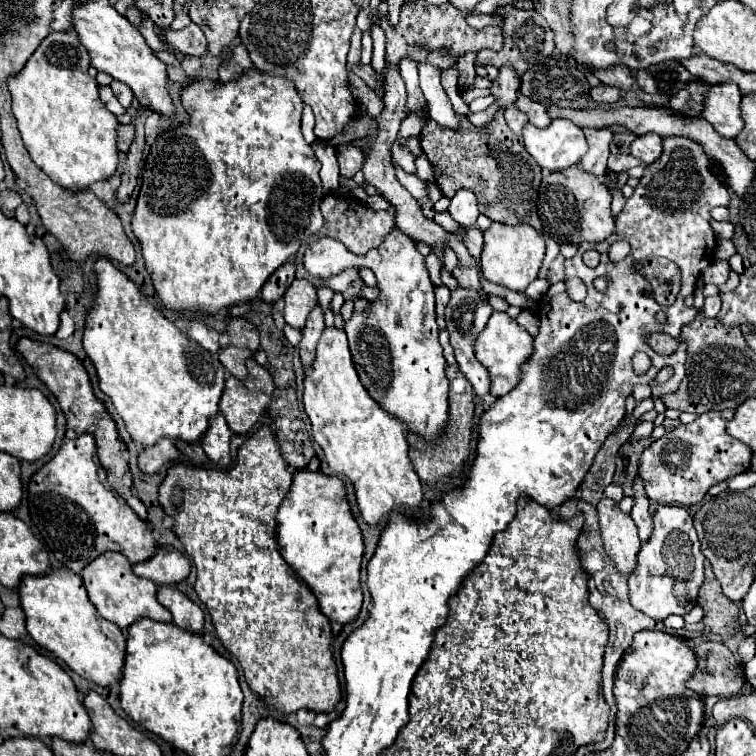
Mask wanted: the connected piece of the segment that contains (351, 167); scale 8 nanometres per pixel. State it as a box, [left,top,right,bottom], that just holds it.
[338,146,362,178]

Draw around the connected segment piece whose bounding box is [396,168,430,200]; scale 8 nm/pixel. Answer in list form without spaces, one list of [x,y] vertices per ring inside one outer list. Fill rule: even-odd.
[[[396,168],[396,174],[398,174],[398,180],[402,182],[402,186],[406,186],[416,200],[422,200],[422,198],[430,200],[430,196],[428,196],[428,182],[418,178],[418,174],[408,174],[408,172],[400,170],[400,168]]]

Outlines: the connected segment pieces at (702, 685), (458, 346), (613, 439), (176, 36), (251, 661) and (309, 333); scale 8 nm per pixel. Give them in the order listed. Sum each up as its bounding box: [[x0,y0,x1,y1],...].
[[686,642,746,698],[446,288,492,396],[580,398,654,506],[166,22,208,58],[158,426,342,716],[298,306,326,368]]

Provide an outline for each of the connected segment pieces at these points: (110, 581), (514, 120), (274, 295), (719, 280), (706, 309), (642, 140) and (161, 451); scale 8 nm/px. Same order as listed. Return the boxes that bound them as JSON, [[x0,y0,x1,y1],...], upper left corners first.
[[82,552,172,628],[504,104,528,138],[262,260,294,304],[702,260,730,284],[702,296,721,318],[630,132,662,164],[138,440,180,474]]

